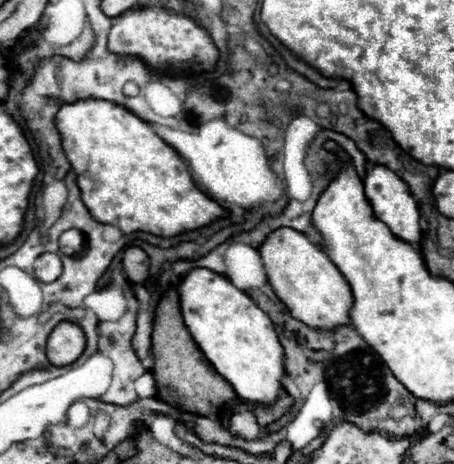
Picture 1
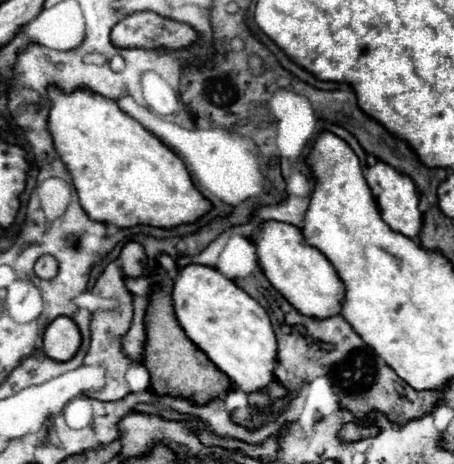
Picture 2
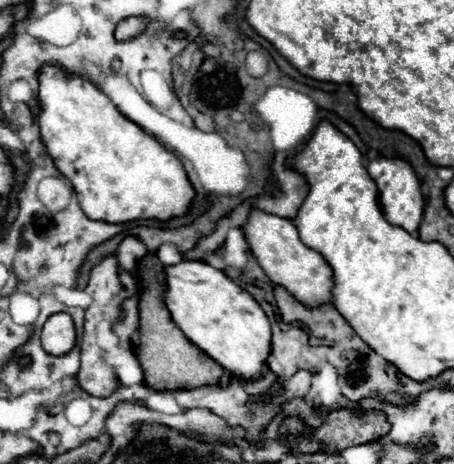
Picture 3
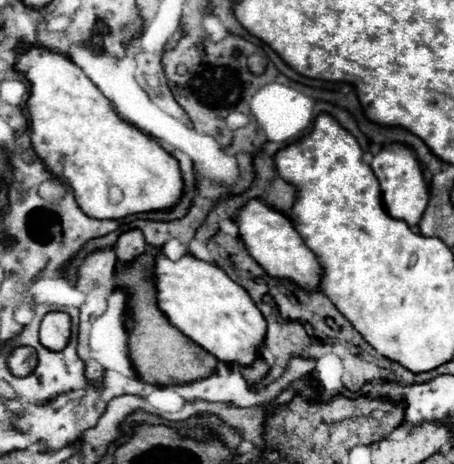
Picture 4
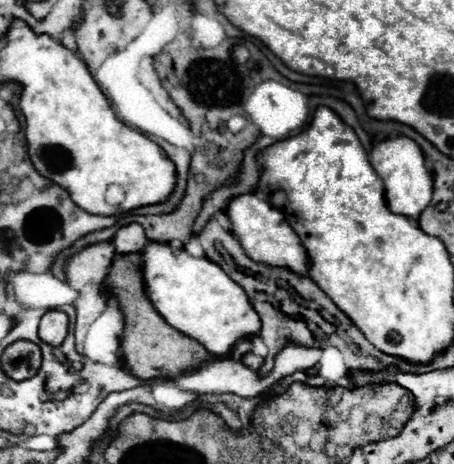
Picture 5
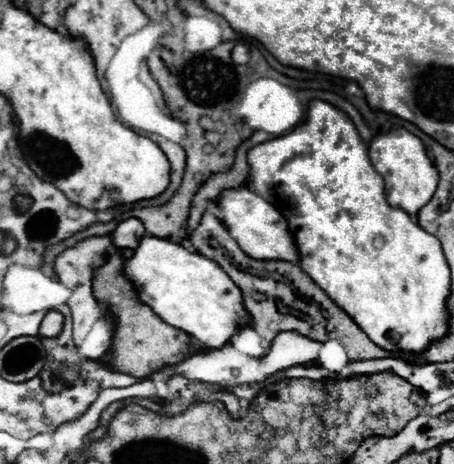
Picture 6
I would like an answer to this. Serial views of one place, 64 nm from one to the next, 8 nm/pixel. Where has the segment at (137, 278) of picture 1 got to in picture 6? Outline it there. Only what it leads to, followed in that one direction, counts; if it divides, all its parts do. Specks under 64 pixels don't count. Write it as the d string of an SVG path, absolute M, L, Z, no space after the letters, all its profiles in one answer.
M138 218L122 220L112 232L112 240L118 248L136 248L140 236L144 236L144 224Z

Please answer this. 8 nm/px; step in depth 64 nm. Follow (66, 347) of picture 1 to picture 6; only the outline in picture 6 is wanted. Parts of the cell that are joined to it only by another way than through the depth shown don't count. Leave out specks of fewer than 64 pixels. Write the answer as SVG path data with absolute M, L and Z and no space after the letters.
M56 310L48 312L48 314L44 316L44 320L42 320L40 336L46 336L46 338L56 336L56 332L60 332L60 328L62 328L62 322L64 322L64 318L62 318L60 312L56 312Z

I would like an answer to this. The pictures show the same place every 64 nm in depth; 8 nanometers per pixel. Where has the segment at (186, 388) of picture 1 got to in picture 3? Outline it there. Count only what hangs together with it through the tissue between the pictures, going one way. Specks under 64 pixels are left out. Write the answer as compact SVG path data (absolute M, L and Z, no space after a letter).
M146 254L136 268L136 282L140 286L140 326L138 326L138 346L136 358L144 370L144 382L154 390L180 390L180 388L198 388L204 384L218 384L222 378L222 366L210 358L204 350L192 344L182 330L172 322L170 312L164 306L166 278L162 272L162 262L156 254Z

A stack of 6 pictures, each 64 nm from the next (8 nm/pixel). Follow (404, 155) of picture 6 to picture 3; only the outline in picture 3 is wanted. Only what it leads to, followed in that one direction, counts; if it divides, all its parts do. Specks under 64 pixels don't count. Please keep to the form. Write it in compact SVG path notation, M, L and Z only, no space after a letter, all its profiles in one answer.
M378 156L376 160L372 160L368 164L368 172L374 178L374 182L378 184L378 194L380 194L380 202L382 202L382 210L384 210L386 220L390 224L402 226L404 230L414 234L418 230L418 226L420 226L420 220L422 220L424 196L422 196L420 180L418 180L414 168L410 166L410 162L404 160L404 158Z

